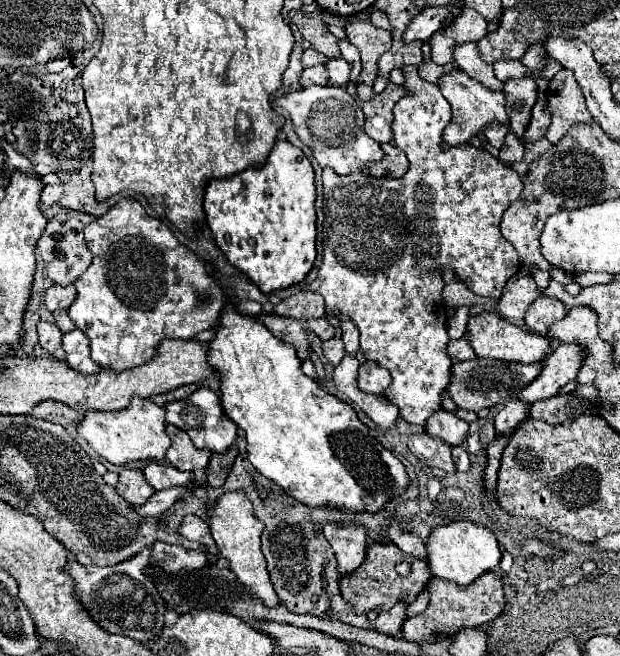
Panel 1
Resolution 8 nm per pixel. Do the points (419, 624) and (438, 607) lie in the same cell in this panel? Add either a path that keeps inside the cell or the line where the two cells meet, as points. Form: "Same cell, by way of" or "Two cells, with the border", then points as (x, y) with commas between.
Same cell, by way of (419, 623)

